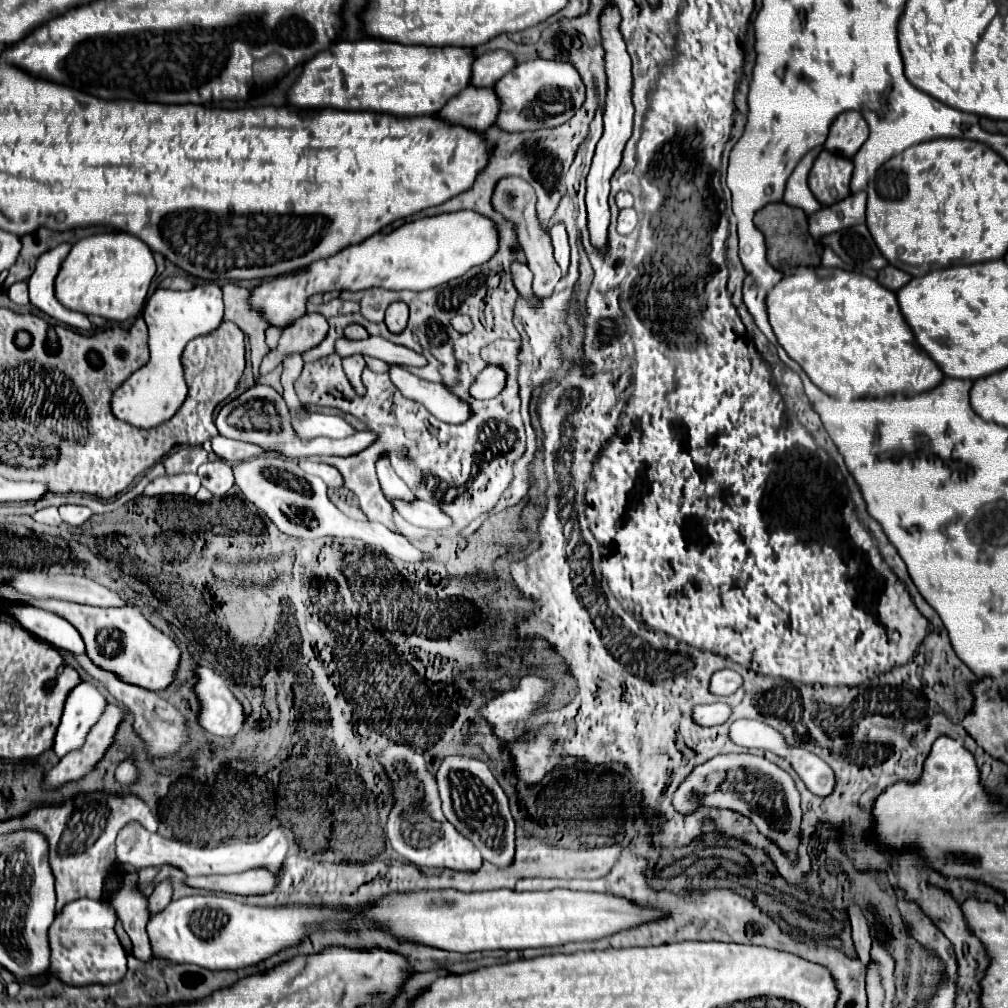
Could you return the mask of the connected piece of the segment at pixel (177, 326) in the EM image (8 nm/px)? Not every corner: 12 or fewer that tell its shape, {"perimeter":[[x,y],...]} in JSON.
{"perimeter":[[215,282],[157,288],[143,310],[151,360],[113,394],[139,428],[187,396],[181,352],[223,320]]}

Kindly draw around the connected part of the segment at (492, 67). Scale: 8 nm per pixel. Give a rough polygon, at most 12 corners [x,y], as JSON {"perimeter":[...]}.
{"perimeter":[[507,50],[485,52],[473,64],[471,84],[493,86],[515,66]]}

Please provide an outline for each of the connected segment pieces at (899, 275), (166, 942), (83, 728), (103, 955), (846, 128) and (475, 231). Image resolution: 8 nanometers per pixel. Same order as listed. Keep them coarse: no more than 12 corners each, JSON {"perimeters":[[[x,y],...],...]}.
{"perimeters":[[[895,266],[879,270],[877,280],[885,288],[897,292],[911,276]],[[195,894],[151,914],[155,960],[237,970],[331,916]],[[89,682],[69,692],[55,736],[59,758],[83,744],[103,694]],[[79,898],[49,928],[67,986],[113,984],[127,954],[111,904]],[[859,112],[833,122],[825,148],[853,158],[869,128]],[[473,210],[373,234],[251,292],[289,326],[327,290],[429,290],[497,254]]]}

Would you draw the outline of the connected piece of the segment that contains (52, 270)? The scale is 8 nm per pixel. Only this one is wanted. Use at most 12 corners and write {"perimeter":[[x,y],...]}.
{"perimeter":[[69,250],[37,258],[29,278],[35,308],[75,330],[91,330],[85,314],[57,302],[53,280]]}

